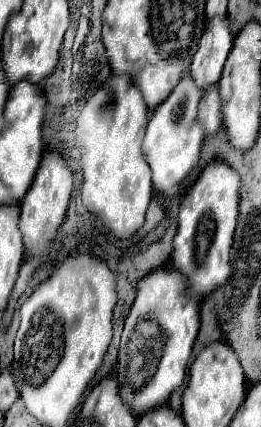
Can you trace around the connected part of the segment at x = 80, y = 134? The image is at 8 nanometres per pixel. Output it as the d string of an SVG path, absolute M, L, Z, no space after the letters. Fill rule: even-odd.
M113 75L107 79L105 87L87 101L75 129L77 143L83 149L83 205L121 239L131 237L143 225L145 211L153 195L151 171L145 155L141 153L147 121L147 105L141 91L131 83L131 77Z

